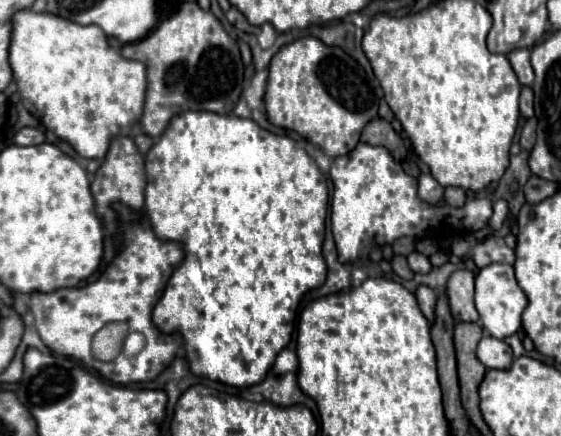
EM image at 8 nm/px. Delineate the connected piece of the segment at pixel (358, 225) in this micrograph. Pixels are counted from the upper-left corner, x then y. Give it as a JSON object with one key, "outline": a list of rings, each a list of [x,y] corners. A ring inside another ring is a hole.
{"outline":[[[358,143],[354,151],[350,151],[344,157],[336,157],[330,167],[330,177],[334,183],[334,197],[332,197],[332,235],[338,247],[338,257],[342,263],[358,259],[358,257],[368,257],[370,253],[370,243],[376,241],[378,245],[392,243],[398,237],[416,237],[418,233],[432,229],[432,227],[442,227],[442,229],[482,229],[490,215],[492,215],[492,203],[490,199],[470,199],[462,209],[450,207],[446,201],[438,205],[426,205],[416,197],[416,179],[406,175],[402,165],[392,159],[392,155],[384,147],[370,147],[366,143]]]}

